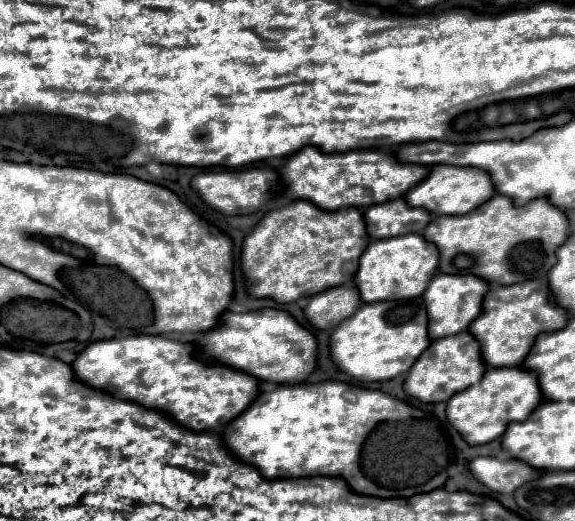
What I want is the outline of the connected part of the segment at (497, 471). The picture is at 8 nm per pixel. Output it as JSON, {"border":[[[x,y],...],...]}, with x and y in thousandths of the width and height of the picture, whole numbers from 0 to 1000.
{"border":[[[828,877],[817,889],[817,908],[828,923],[863,946],[894,946],[894,939],[901,939],[908,927],[939,912],[939,904],[908,885],[863,877]]]}

